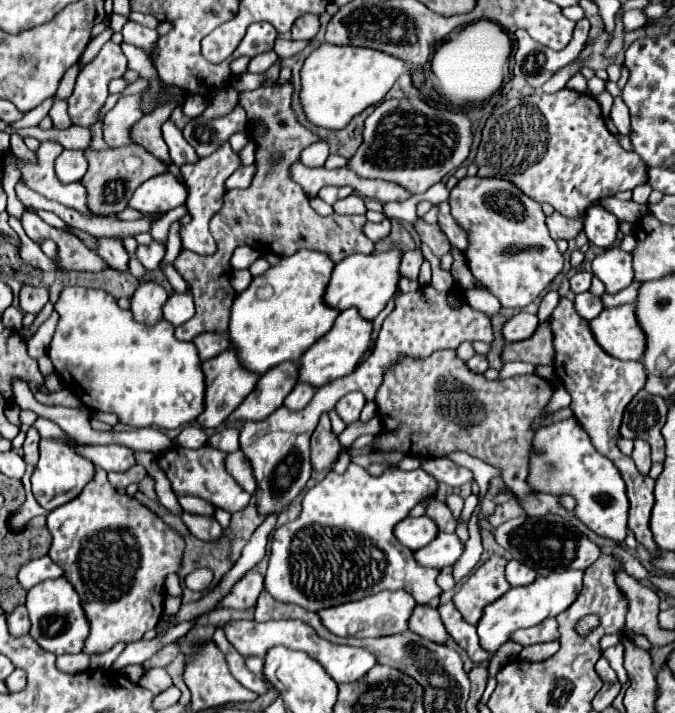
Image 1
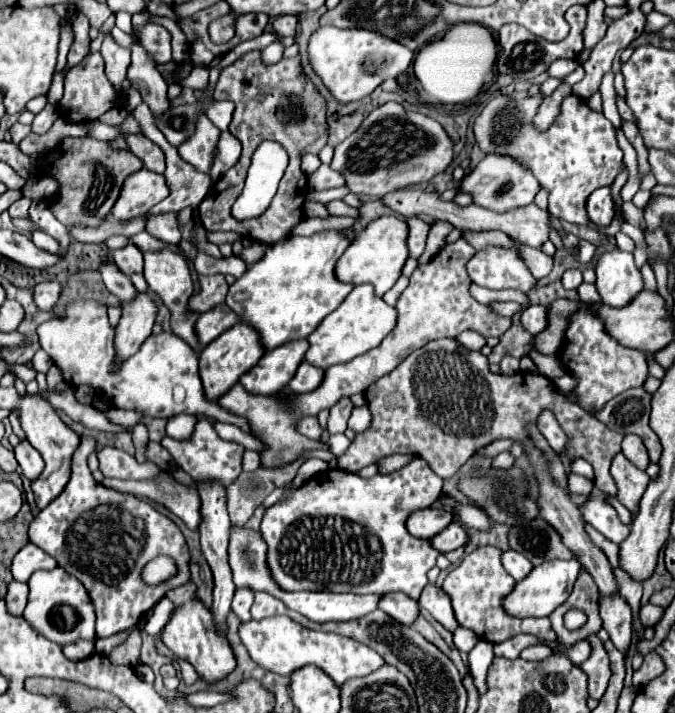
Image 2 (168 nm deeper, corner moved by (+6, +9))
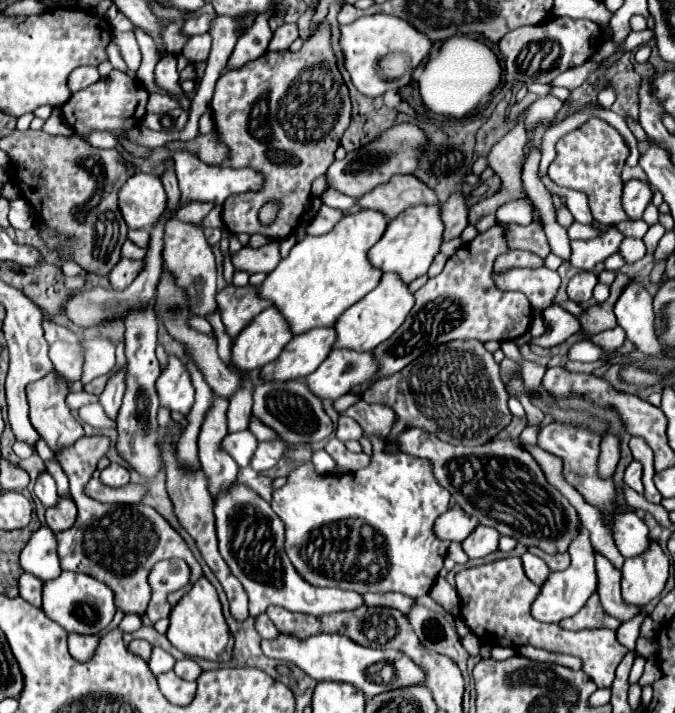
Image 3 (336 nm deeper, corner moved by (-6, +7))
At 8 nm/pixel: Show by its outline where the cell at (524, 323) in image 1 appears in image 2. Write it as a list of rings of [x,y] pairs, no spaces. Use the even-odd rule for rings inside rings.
[[[532,304],[522,312],[520,322],[526,332],[536,336],[540,334],[540,330],[544,330],[544,326],[548,326],[548,308],[540,304]]]

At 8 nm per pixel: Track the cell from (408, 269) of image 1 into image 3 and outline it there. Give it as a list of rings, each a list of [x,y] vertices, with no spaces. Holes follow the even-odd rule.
[[[452,194],[448,202],[440,206],[440,218],[444,224],[444,234],[442,234],[444,242],[460,236],[460,232],[468,226],[466,216],[468,216],[468,206],[464,204],[464,198],[460,194]]]

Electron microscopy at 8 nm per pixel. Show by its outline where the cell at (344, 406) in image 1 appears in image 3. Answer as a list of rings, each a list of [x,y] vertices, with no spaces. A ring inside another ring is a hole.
[[[340,416],[338,418],[338,428],[336,428],[336,438],[346,442],[346,440],[358,440],[362,436],[362,428],[360,424],[356,424],[356,420],[348,418],[348,416]]]

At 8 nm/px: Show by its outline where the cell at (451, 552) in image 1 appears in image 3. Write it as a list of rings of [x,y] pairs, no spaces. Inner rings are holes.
[[[476,526],[472,534],[462,542],[462,548],[470,558],[482,558],[498,548],[498,538],[500,534],[494,528]]]

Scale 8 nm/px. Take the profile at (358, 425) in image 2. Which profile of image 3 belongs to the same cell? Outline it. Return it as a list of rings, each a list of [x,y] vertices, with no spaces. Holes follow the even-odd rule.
[[[377,435],[364,436],[372,444],[372,464],[368,468],[350,474],[318,476],[314,466],[308,462],[294,468],[288,474],[288,482],[274,490],[272,510],[286,526],[286,554],[296,572],[314,586],[338,586],[340,590],[354,590],[358,594],[400,592],[410,598],[420,598],[428,594],[438,572],[442,570],[450,542],[466,540],[476,528],[478,520],[468,516],[462,508],[448,510],[450,492],[436,480],[432,462],[428,458],[418,458],[406,452],[386,454],[383,439]]]

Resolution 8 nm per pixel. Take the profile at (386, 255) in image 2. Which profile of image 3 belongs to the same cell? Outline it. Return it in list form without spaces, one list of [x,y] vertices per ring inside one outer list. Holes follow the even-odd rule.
[[[414,206],[398,214],[388,222],[384,236],[368,250],[368,260],[380,272],[396,272],[404,284],[410,284],[418,276],[426,274],[434,256],[440,250],[440,206]]]

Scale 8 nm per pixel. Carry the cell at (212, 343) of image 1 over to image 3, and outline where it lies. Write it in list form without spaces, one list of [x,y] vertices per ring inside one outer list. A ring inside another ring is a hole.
[[[226,286],[216,294],[216,304],[222,316],[226,334],[230,338],[236,338],[254,316],[258,316],[262,310],[270,306],[268,300],[258,298],[258,292],[254,286],[246,286],[246,288]]]

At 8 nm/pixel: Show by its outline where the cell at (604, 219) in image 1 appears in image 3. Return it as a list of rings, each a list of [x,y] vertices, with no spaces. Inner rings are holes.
[[[628,180],[622,190],[622,208],[628,218],[640,218],[652,198],[652,188],[640,180]]]

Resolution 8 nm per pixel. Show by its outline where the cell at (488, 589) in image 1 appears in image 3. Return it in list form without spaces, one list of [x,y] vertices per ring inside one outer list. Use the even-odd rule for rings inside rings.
[[[516,556],[494,560],[490,564],[464,568],[456,574],[456,590],[462,600],[462,620],[480,642],[488,646],[536,646],[548,652],[572,654],[582,660],[582,670],[594,680],[598,688],[610,688],[614,682],[614,670],[628,652],[616,640],[614,630],[562,630],[558,624],[544,623],[530,616],[532,600],[538,596],[538,586],[530,582],[522,570],[522,562]]]

